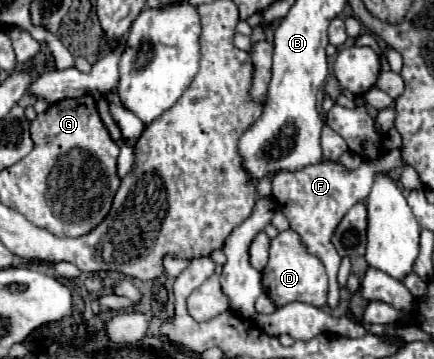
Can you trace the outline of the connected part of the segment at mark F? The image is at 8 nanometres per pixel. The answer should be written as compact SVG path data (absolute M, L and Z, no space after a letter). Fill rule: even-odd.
M400 149L388 151L378 159L378 163L362 163L356 171L346 171L338 163L320 163L310 165L300 171L282 171L272 179L272 197L276 199L280 211L288 217L290 227L302 237L308 253L316 255L328 273L330 279L330 291L328 291L328 307L336 309L340 305L340 285L338 285L338 267L340 267L340 255L332 245L332 233L346 215L346 211L356 205L358 201L364 201L370 193L370 187L374 183L374 175L378 171L390 171L396 173L402 167L402 155Z

